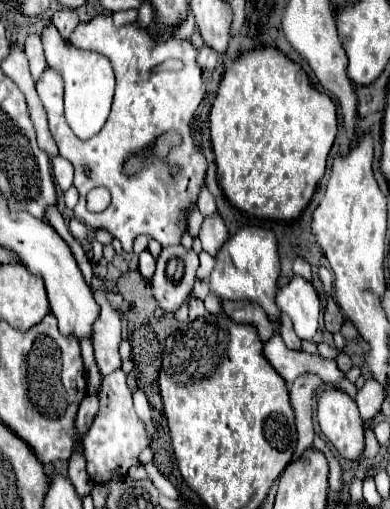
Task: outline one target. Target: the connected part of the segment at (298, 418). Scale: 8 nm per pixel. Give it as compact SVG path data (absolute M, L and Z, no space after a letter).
M303 375L289 383L289 401L295 411L295 425L297 425L297 449L295 449L295 459L303 455L305 449L313 445L313 421L311 421L311 403L313 403L313 391L321 385L319 377L315 375Z

